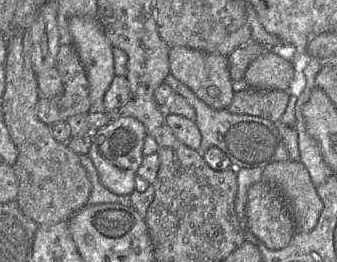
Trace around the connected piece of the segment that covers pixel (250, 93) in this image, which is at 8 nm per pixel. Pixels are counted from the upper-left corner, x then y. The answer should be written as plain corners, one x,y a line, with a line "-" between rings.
248,88
234,93
232,102
226,110
231,114
253,115
278,122
288,101
287,91

